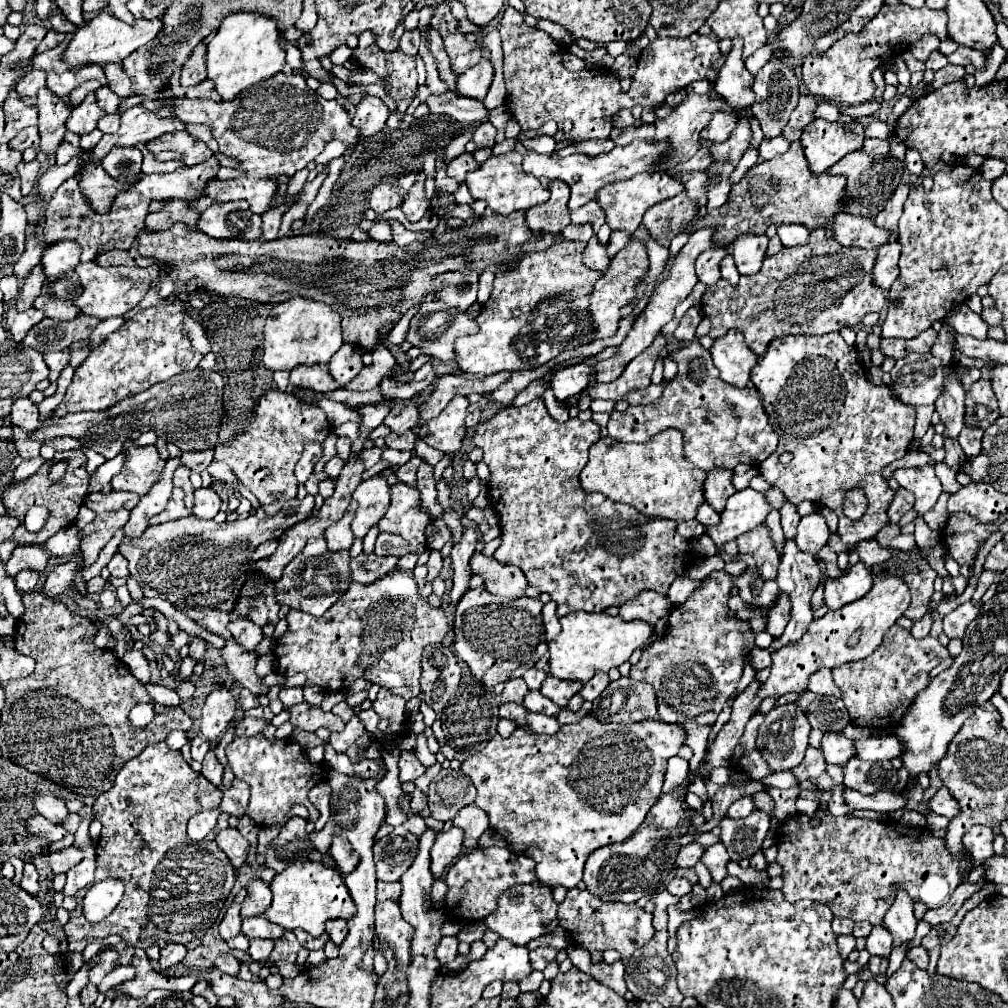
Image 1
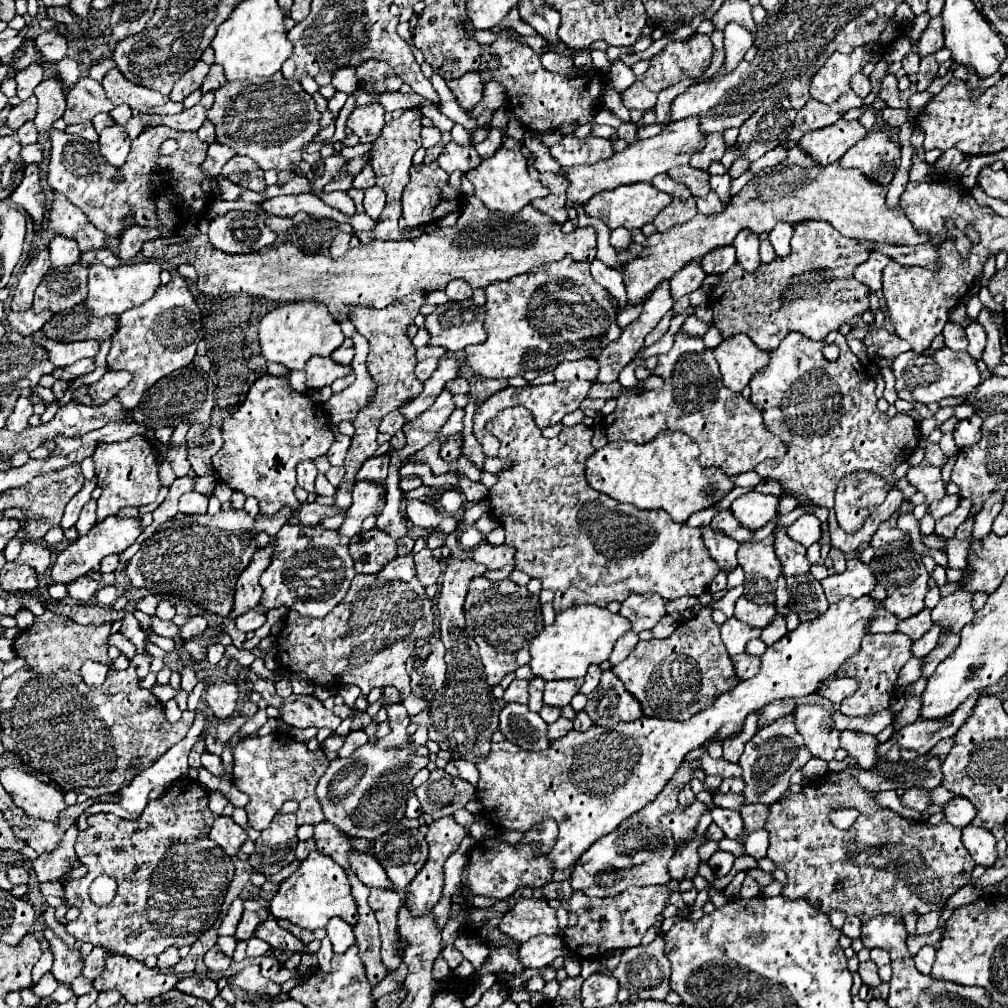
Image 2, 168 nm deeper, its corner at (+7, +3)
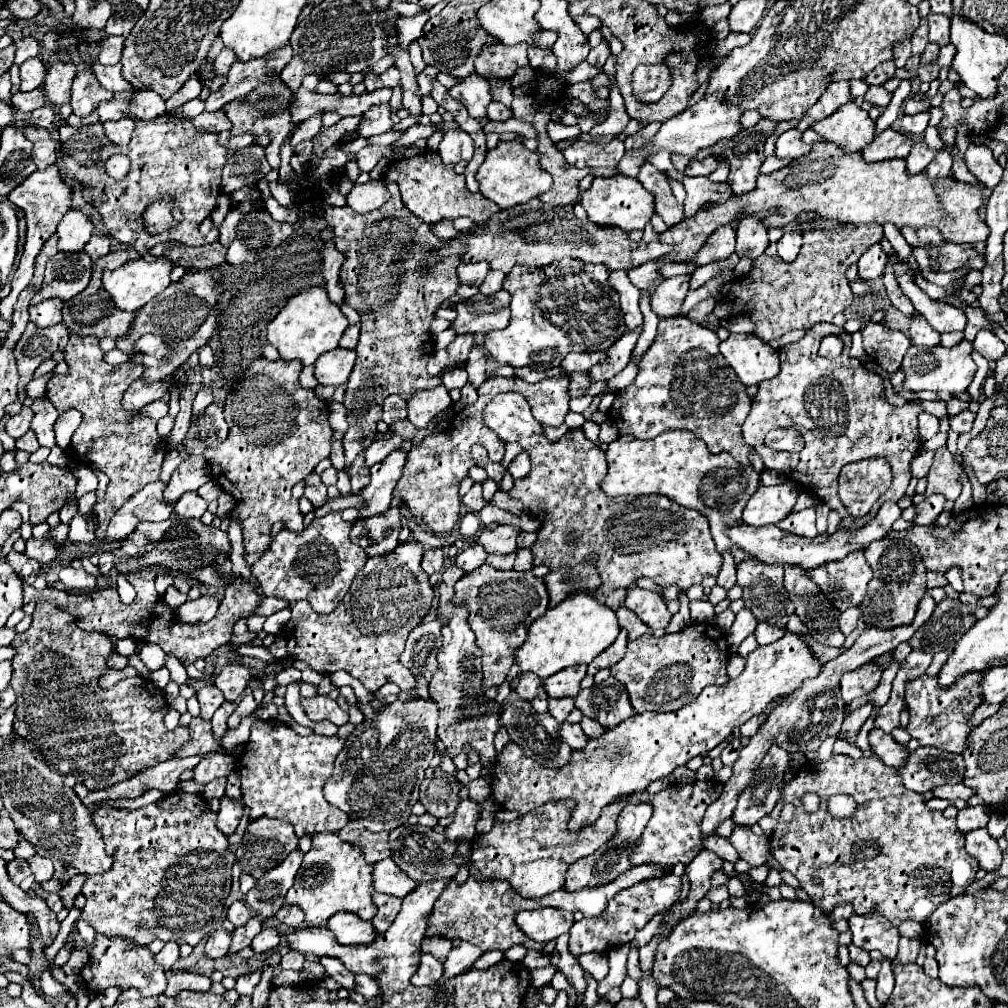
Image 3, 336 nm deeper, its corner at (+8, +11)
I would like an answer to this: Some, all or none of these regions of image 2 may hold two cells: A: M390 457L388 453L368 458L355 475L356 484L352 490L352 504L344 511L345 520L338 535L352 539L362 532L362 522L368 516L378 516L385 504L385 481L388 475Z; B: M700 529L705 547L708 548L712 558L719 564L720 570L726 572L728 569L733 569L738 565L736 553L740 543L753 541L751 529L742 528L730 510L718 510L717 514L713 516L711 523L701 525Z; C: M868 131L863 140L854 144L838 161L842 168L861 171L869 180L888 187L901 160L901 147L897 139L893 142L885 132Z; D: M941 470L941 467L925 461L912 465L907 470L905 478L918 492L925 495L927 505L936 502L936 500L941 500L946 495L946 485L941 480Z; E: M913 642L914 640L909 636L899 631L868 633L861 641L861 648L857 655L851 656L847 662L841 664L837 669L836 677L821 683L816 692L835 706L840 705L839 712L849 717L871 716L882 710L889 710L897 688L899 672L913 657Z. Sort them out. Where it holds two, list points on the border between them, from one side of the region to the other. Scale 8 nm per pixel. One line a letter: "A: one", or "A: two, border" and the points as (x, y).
A: two, border (356, 481), (367, 480), (383, 487)
B: two, border (709, 525), (714, 529), (724, 532), (739, 543)
C: one
D: one
E: two, border (836, 677), (852, 677), (857, 683), (857, 688), (854, 692), (848, 695), (840, 705)

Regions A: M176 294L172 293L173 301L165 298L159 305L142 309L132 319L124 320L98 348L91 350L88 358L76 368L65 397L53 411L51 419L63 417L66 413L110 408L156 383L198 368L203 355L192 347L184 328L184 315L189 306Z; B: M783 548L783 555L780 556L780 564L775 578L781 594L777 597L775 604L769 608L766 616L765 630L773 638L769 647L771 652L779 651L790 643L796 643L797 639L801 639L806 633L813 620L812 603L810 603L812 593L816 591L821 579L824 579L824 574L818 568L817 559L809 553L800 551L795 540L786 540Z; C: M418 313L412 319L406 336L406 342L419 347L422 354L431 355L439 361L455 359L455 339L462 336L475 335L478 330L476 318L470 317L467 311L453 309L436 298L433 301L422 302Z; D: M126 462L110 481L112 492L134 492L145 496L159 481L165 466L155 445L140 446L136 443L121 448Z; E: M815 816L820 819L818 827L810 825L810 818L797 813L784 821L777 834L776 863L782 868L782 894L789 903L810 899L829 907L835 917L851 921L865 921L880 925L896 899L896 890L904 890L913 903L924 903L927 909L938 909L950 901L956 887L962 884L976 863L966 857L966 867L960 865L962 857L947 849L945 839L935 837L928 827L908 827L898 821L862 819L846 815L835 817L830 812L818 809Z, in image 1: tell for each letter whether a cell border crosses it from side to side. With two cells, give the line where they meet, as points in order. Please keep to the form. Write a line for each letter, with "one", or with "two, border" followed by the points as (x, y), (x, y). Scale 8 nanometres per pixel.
A: one
B: two, border (781, 593), (783, 592), (788, 597), (790, 612), (787, 625), (782, 634), (773, 639)
C: one
D: one
E: one

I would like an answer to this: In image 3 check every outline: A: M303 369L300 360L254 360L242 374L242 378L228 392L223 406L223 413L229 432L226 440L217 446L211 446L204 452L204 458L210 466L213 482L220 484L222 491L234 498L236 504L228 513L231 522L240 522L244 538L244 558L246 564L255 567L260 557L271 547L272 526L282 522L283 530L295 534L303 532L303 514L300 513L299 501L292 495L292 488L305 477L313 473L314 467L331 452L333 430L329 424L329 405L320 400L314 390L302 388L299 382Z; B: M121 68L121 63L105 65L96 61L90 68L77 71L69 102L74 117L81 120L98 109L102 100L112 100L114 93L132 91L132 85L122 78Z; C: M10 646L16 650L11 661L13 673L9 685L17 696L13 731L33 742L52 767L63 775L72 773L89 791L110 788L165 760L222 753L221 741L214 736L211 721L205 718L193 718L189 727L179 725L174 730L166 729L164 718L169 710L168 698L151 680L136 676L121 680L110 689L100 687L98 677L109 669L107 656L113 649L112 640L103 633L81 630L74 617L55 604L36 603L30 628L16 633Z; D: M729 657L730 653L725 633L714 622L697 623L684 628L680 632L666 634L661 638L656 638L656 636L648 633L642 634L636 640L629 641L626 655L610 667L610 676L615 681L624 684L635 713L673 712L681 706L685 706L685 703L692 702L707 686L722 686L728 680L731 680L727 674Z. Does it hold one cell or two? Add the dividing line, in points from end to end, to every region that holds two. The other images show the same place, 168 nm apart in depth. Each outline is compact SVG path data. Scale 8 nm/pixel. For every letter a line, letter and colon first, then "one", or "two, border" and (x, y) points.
A: one
B: two, border (91, 68), (97, 81), (105, 89), (113, 93)
C: two, border (189, 727), (189, 740), (172, 754), (173, 757)
D: one

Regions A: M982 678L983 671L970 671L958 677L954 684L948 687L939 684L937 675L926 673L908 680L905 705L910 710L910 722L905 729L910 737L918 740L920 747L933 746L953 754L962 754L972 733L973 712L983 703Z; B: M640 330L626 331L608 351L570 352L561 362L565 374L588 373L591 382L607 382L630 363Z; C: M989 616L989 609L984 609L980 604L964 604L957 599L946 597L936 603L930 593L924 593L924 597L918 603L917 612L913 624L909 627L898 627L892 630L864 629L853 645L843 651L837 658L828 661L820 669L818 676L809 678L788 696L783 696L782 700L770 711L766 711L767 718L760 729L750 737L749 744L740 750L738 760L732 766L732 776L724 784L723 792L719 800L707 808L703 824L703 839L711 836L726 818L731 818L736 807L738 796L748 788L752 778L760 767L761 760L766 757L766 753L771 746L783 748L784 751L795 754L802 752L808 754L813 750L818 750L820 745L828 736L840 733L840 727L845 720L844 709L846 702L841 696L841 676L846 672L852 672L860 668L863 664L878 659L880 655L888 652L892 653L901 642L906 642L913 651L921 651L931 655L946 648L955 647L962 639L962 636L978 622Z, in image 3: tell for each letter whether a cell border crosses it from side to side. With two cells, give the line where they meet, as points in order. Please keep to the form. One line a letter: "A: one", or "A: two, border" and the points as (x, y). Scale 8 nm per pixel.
A: one
B: two, border (607, 351), (605, 360), (591, 366), (587, 370), (588, 372)
C: two, border (937, 603), (929, 618), (911, 635), (907, 642)

